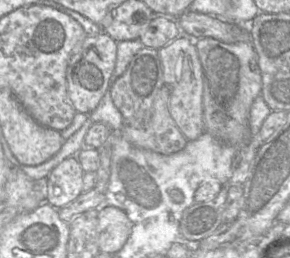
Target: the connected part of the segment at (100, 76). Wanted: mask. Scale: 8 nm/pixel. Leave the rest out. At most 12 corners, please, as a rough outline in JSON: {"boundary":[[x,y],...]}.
{"boundary":[[87,35],[66,70],[69,100],[89,114],[113,73],[117,42]]}

